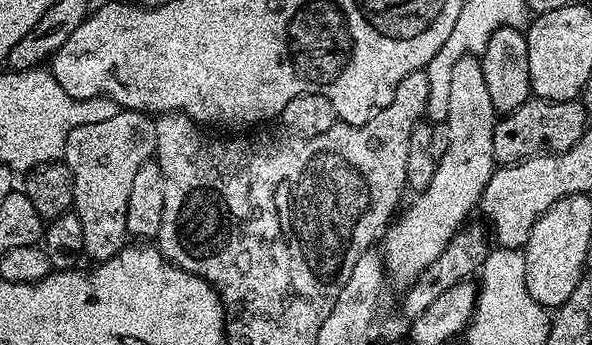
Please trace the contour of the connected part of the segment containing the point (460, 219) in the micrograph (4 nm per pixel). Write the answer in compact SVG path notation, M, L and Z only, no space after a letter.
M474 56L456 60L456 68L452 68L452 85L448 91L448 116L444 123L448 128L448 152L444 152L444 156L437 159L432 184L428 184L428 188L421 190L415 197L418 199L406 211L403 209L393 219L392 227L385 231L380 242L380 250L384 255L387 271L393 272L393 275L395 272L398 277L406 278L405 280L413 280L416 276L420 276L420 272L424 272L424 268L428 268L428 264L432 264L432 260L440 256L442 249L449 242L454 241L454 235L469 219L466 217L473 210L479 209L484 188L496 169L492 152L495 121L496 111L492 98L488 96L488 84L484 84L481 61Z

